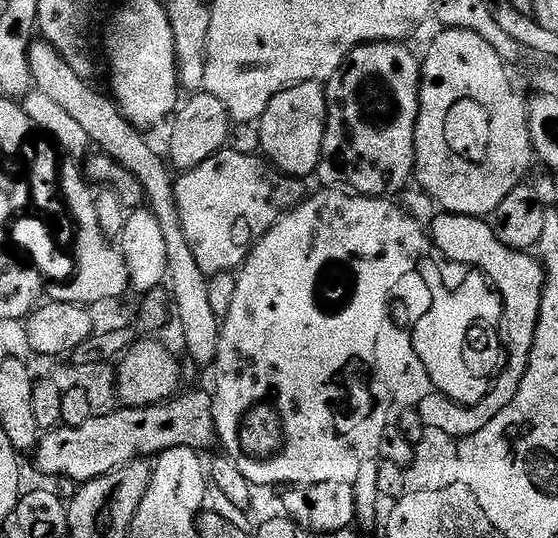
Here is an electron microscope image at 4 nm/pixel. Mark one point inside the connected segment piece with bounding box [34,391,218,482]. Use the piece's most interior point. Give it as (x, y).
(85, 452)

